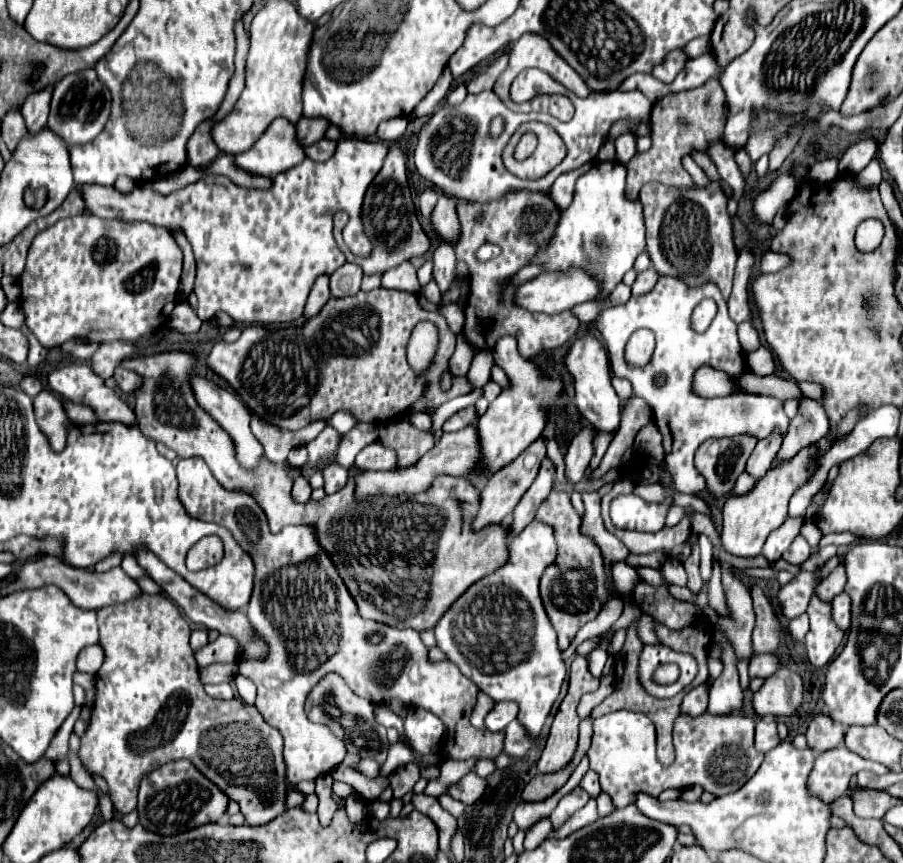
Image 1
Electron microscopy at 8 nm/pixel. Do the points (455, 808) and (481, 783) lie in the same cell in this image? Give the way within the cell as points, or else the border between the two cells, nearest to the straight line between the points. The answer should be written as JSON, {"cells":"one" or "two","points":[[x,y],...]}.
{"cells":"two","points":[[448,793],[453,798],[455,798],[455,800],[461,801],[466,807]]}

